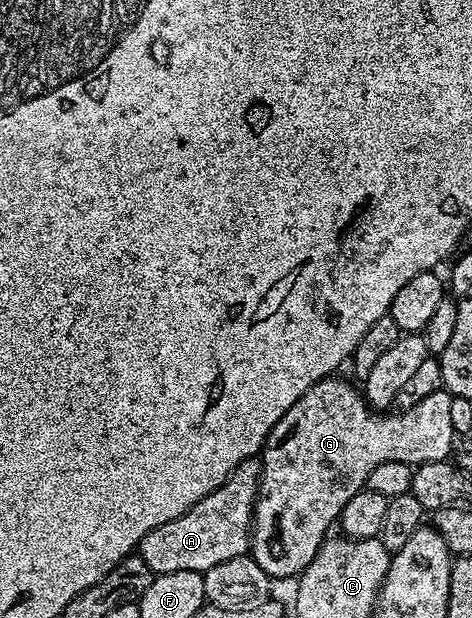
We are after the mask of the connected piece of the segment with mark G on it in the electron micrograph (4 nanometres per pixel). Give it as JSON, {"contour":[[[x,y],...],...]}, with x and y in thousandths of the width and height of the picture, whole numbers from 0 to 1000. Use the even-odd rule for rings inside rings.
{"contour":[[[691,612],[667,618],[583,683],[561,723],[549,733],[553,748],[553,794],[536,817],[532,850],[532,898],[572,935],[587,932],[636,934],[638,924],[655,914],[676,883],[699,866],[697,853],[716,846],[722,828],[752,806],[752,799],[775,788],[786,761],[809,748],[854,748],[869,754],[911,751],[953,743],[964,701],[956,689],[956,650],[949,634],[915,634],[905,644],[869,654],[858,667],[807,665],[782,659],[763,626],[746,628],[731,615]]]}

